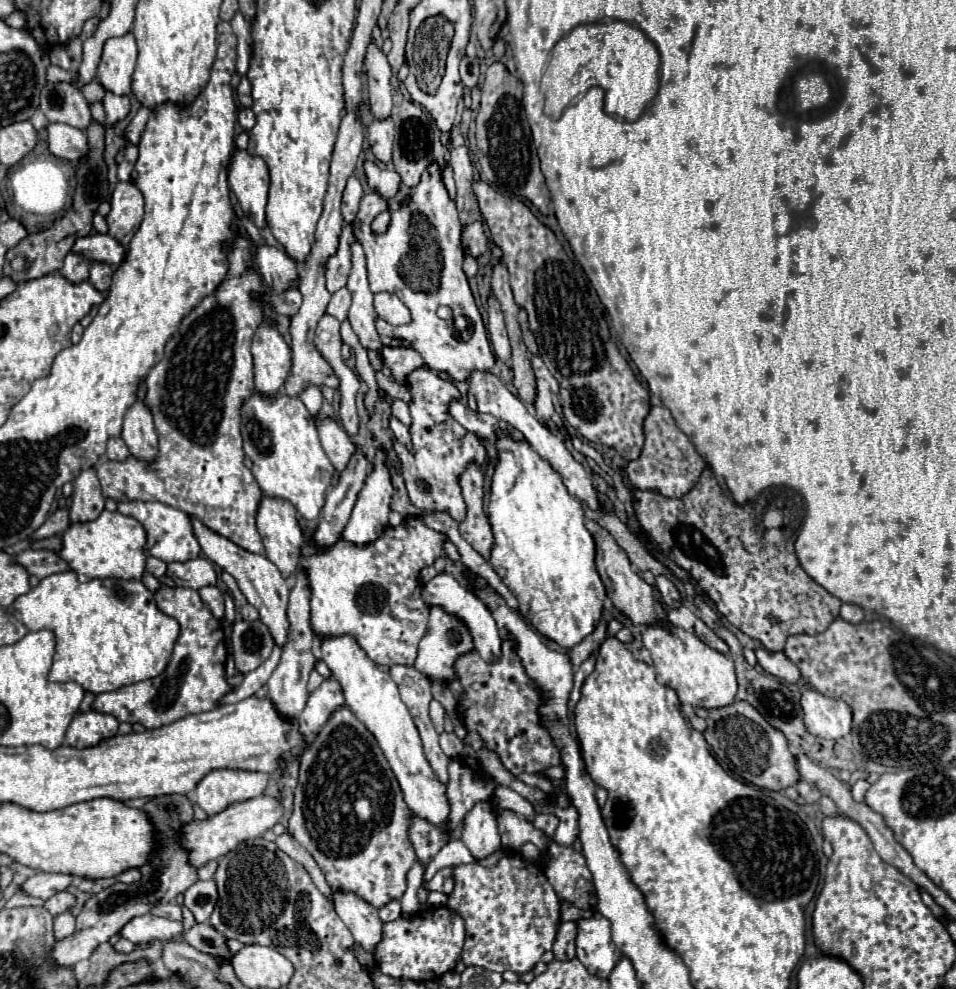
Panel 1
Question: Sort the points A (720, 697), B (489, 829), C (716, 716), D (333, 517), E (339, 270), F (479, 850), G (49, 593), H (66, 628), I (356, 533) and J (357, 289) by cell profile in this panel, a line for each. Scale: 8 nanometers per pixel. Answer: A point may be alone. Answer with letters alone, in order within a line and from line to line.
A
B F
C
D
E
G H
I
J

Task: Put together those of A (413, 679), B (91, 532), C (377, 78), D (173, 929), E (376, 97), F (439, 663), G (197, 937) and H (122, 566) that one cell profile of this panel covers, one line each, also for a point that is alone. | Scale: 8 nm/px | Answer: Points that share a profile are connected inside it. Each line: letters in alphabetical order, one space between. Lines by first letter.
A
B H
C E
D
F
G

